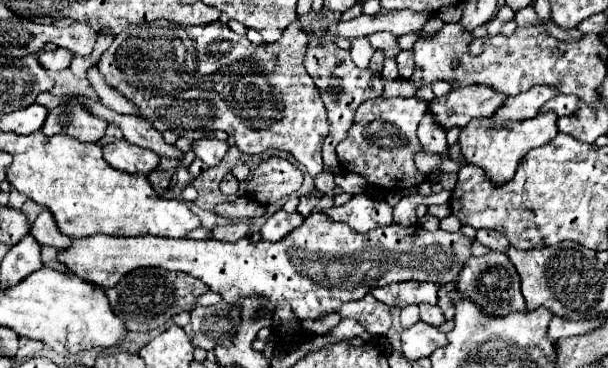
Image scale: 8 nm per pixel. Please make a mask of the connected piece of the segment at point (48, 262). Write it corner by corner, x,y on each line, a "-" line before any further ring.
42,247
40,253
42,253
42,261
44,261
46,267
58,269
58,271
62,271
62,273
68,273
68,271
64,271
64,267
60,267
60,263
56,263
56,255
60,253
60,249
54,249
54,247

